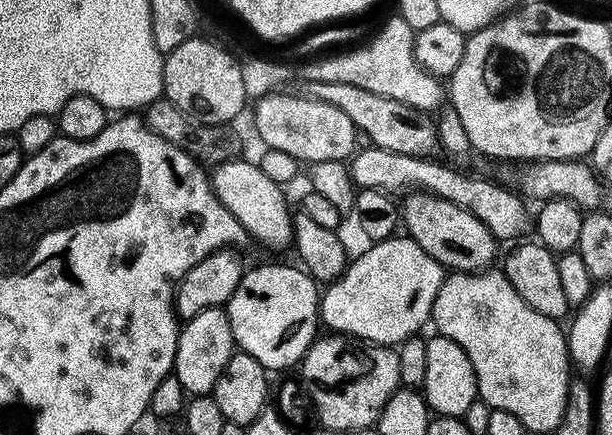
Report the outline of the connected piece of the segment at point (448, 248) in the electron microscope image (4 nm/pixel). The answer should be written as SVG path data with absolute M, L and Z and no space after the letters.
M412 192L404 200L405 202L402 202L402 226L407 237L413 238L418 248L434 256L434 260L438 260L441 266L452 272L483 272L495 263L492 261L496 258L498 240L490 232L490 228L486 228L486 224L478 220L478 216L470 216L466 208L458 208L458 204L450 204L450 200L442 200L433 194Z

